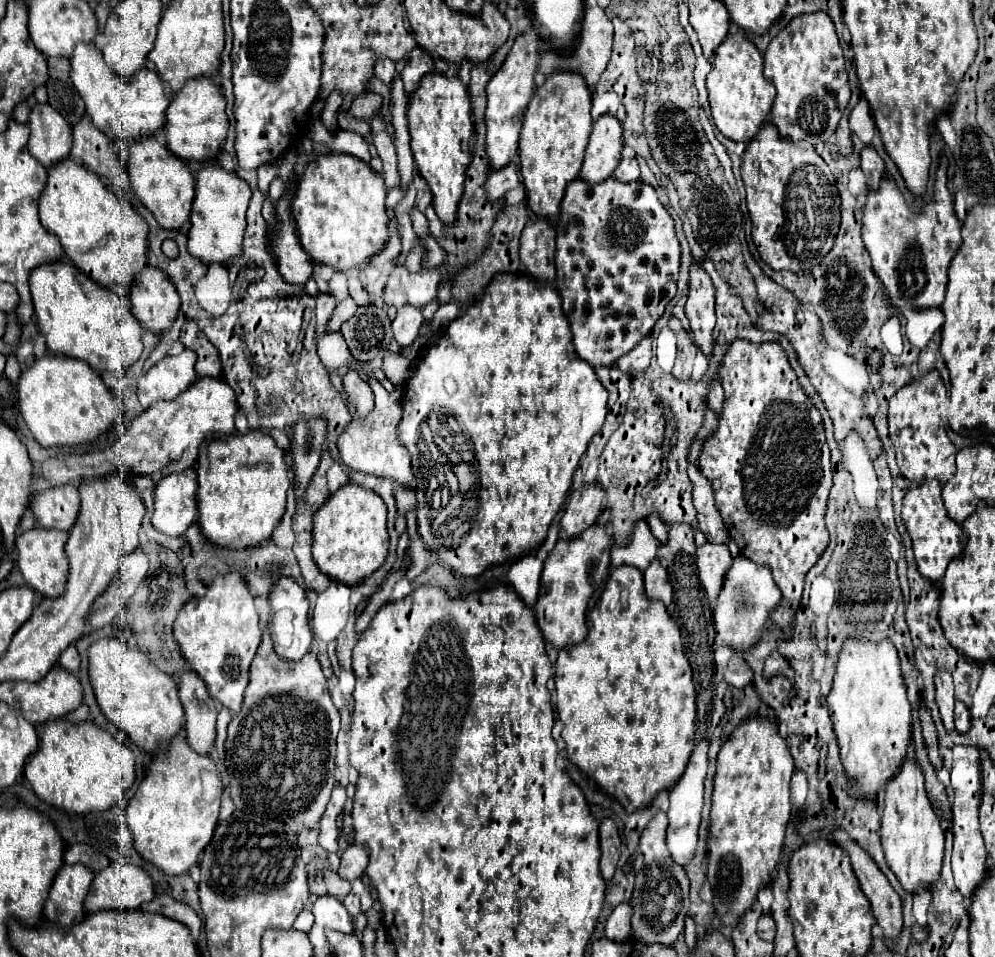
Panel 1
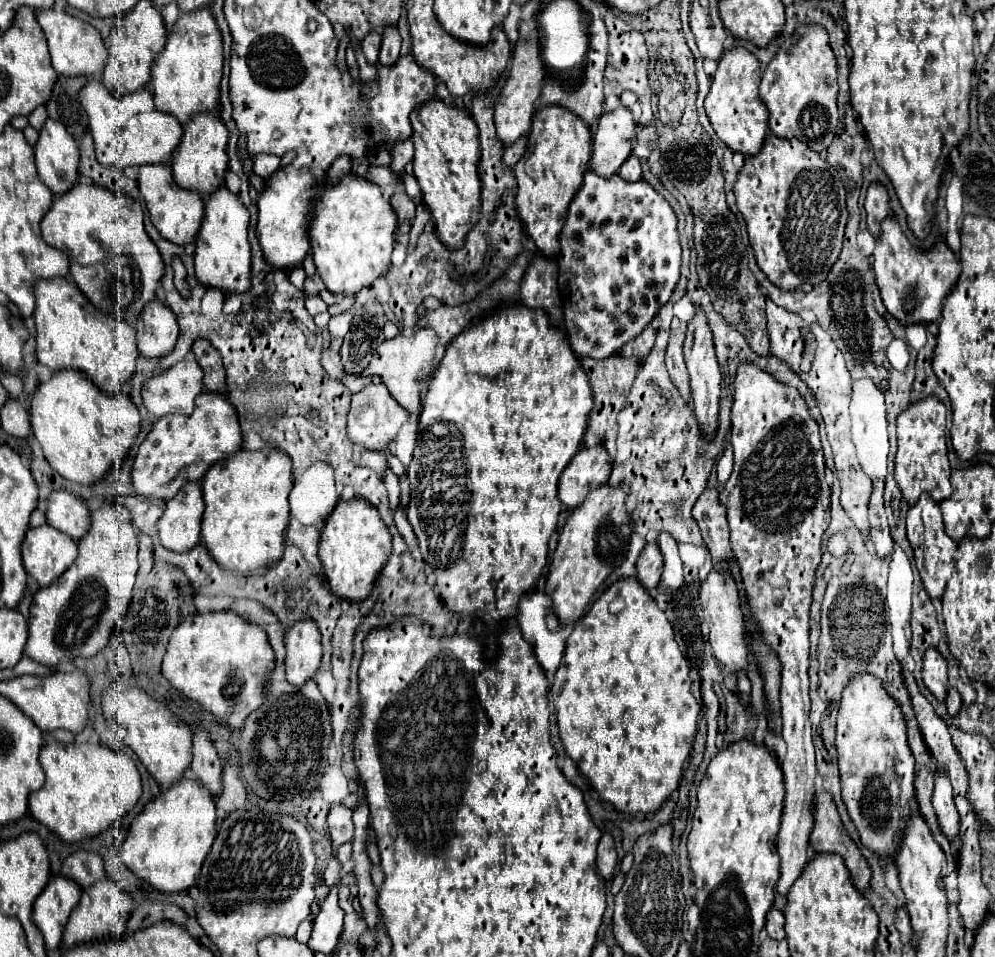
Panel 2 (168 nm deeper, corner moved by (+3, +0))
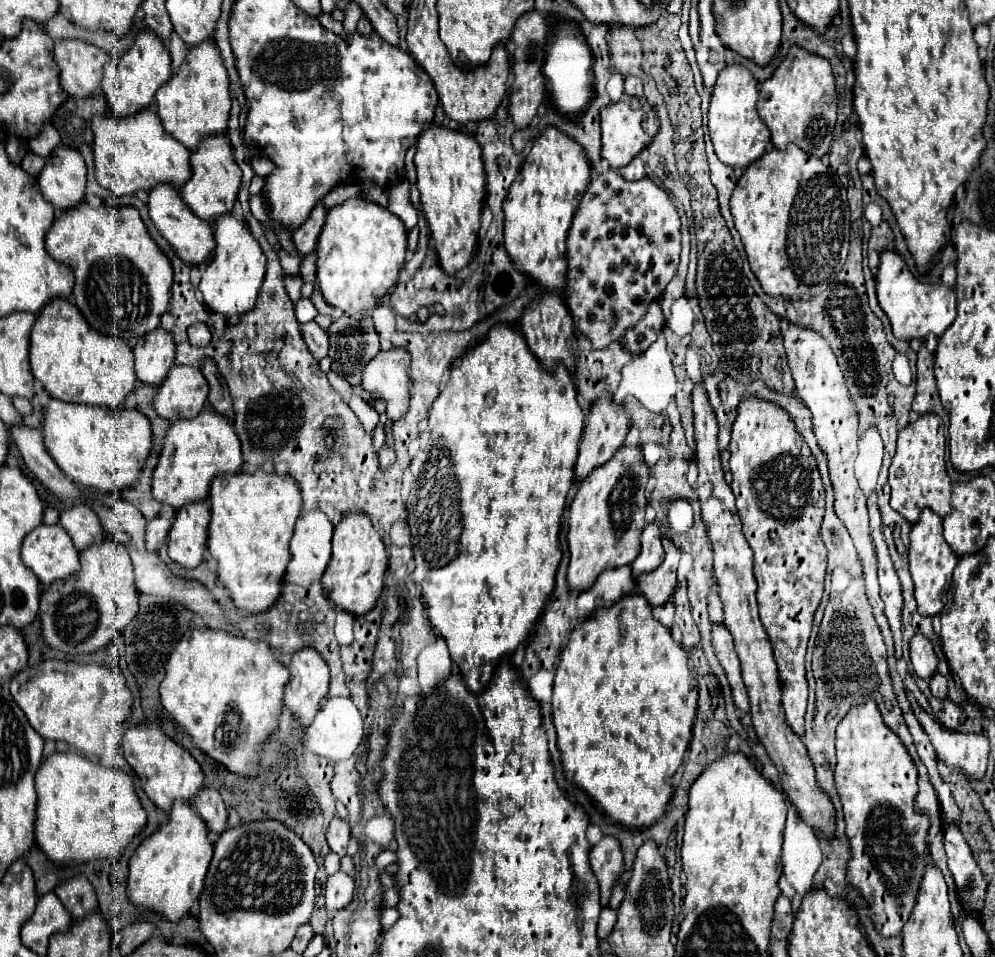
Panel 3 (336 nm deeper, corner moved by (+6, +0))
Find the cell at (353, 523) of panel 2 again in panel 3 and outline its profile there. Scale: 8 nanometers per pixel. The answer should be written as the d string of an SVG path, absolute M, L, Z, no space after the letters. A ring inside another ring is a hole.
M347 513L333 531L333 555L321 579L323 587L329 591L329 599L343 611L351 615L363 615L375 605L383 589L383 573L387 569L387 551L377 533L373 521L367 515Z

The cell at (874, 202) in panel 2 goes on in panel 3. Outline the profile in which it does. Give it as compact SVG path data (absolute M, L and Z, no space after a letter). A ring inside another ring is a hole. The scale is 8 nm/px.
M881 221L879 225L875 225L871 229L871 237L869 237L869 245L867 245L867 257L869 257L869 267L871 273L877 273L879 267L879 253L883 249L895 249L895 241L893 241L893 231L889 229L887 221Z

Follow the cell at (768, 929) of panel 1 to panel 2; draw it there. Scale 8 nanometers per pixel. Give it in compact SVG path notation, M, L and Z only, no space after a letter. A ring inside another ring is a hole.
M770 909L766 913L766 933L772 937L772 939L784 939L786 937L786 931L784 931L784 913L778 911L778 909Z

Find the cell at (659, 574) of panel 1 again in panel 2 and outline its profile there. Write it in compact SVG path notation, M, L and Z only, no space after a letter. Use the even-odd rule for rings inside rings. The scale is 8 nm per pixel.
M648 543L636 561L638 581L646 589L656 589L662 575L662 567L664 567L664 559L662 559L660 547L656 543Z

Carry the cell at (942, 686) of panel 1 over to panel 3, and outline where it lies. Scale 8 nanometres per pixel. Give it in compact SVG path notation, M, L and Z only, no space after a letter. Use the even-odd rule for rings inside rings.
M915 635L911 639L911 663L915 669L915 675L929 681L937 673L937 655L933 651L933 645L927 637Z

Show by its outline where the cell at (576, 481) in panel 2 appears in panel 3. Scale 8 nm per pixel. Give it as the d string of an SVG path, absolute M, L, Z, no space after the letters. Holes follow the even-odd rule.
M599 399L599 403L595 403L595 407L591 407L591 413L587 415L587 423L583 429L583 439L579 445L579 457L573 469L573 481L581 481L585 479L593 469L601 467L603 463L607 463L611 459L611 455L615 455L629 431L629 417L623 413L621 407L617 407L611 399Z

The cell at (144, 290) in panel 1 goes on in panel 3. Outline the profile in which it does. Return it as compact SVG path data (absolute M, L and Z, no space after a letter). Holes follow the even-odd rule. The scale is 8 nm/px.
M163 327L143 335L133 349L135 353L135 373L137 379L147 385L159 385L167 377L167 371L173 367L175 343L173 335Z

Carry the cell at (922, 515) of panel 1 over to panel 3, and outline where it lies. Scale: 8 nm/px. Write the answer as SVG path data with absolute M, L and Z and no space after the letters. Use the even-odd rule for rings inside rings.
M923 509L919 521L911 525L911 535L909 535L909 569L913 575L915 599L921 615L925 617L939 615L941 607L947 603L947 591L951 587L955 565L957 565L957 555L951 551L951 547L947 547L947 541L943 539L941 517L931 509Z

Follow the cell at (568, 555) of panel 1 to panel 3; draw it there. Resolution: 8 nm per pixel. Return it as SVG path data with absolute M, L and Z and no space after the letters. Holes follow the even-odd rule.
M623 447L617 451L617 455L607 461L607 465L601 465L599 469L591 471L579 485L575 499L569 507L569 531L567 531L567 545L569 545L569 567L567 567L567 583L571 591L587 591L597 577L605 569L627 565L635 559L639 553L639 535L643 531L643 515L647 507L647 481L649 481L649 469L643 461L641 451Z

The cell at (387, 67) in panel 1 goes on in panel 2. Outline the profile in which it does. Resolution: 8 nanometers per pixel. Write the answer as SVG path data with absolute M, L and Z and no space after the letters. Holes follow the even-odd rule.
M370 33L370 35L366 35L366 37L362 39L362 51L364 51L368 63L372 63L372 65L378 61L380 41L382 41L382 37L380 37L378 33Z

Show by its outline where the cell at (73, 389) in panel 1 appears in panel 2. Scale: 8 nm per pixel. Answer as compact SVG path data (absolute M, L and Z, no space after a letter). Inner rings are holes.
M56 371L50 381L40 383L30 403L30 423L34 437L38 439L42 453L50 467L58 471L64 479L90 485L108 475L110 469L118 467L122 459L128 455L134 439L140 433L140 413L136 405L124 395L106 395L98 387L92 385L90 379L80 375L80 371Z

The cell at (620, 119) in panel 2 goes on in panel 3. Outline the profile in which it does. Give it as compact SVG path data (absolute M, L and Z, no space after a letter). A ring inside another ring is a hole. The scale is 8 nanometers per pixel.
M625 97L617 103L611 103L607 107L603 107L601 111L601 131L603 131L603 147L601 147L601 157L609 163L611 169L621 169L627 163L631 163L631 159L645 147L651 143L655 131L657 131L659 121L655 119L655 111L653 107L637 97Z

